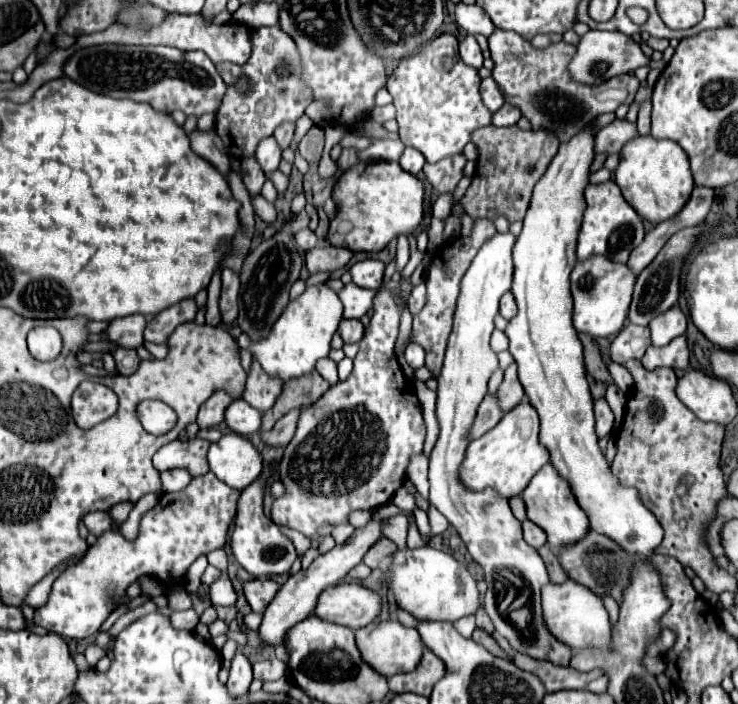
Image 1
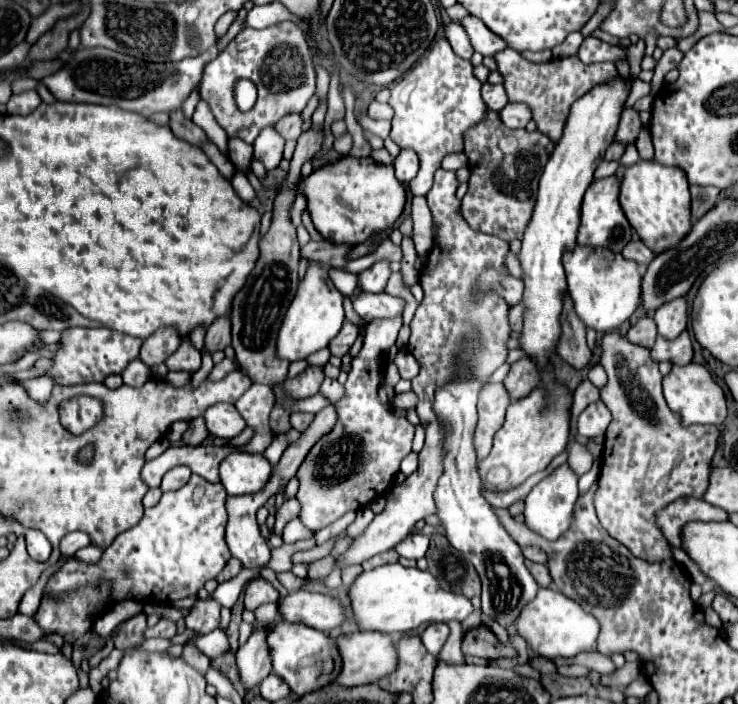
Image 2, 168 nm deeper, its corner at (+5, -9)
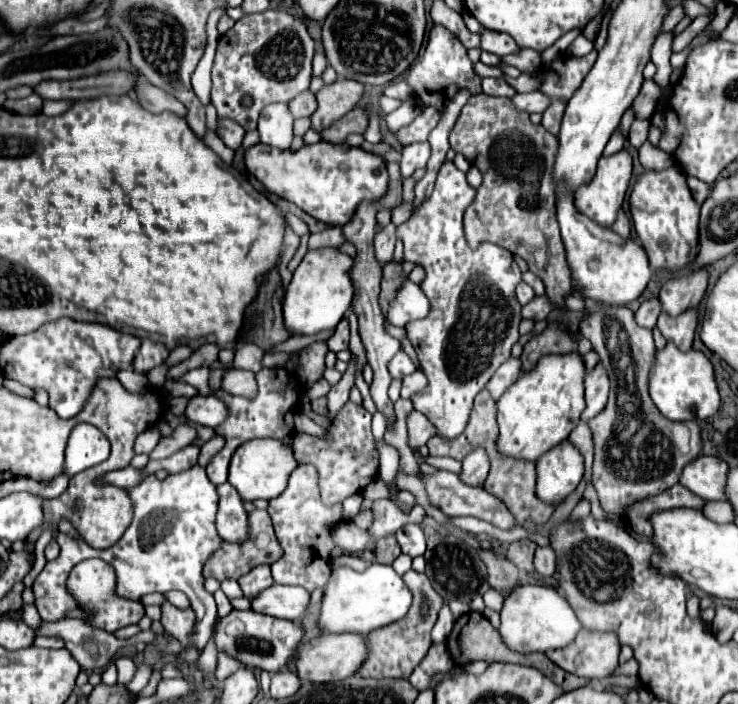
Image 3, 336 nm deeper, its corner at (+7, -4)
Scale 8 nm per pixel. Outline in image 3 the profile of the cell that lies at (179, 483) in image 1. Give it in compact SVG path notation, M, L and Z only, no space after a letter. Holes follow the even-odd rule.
M190 444L190 446L178 450L176 454L168 456L168 458L164 458L164 460L150 460L150 462L146 464L146 470L148 470L150 474L154 474L154 472L158 472L158 470L166 470L168 474L178 474L178 472L182 472L182 470L192 468L192 466L196 464L196 460L198 460L198 446Z

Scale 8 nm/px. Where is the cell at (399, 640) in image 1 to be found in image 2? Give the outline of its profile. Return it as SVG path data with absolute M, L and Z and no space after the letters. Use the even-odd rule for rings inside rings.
M354 631L350 635L340 635L336 639L336 647L342 657L342 671L336 677L336 685L342 687L356 687L356 685L366 685L366 683L378 683L380 677L388 675L392 667L396 667L396 651L392 647L392 637L384 633L366 633L366 631Z

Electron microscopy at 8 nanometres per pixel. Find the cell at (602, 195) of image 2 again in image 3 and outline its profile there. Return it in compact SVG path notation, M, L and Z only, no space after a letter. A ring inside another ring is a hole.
M620 150L618 154L608 156L608 158L600 158L598 170L596 170L592 182L578 188L578 192L574 194L574 206L578 208L580 214L588 216L596 224L610 228L618 218L618 210L622 208L630 176L632 176L632 158L626 150Z

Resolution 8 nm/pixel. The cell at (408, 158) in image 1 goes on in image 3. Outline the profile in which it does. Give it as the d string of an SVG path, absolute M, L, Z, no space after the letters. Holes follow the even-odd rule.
M418 142L418 144L408 144L400 150L400 172L402 178L412 176L418 168L424 168L428 158L430 158L430 144L428 142Z

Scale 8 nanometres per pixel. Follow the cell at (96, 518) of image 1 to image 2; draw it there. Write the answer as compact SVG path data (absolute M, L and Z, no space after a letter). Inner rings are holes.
M80 531L68 533L68 535L64 537L64 541L60 541L60 553L72 557L78 549L82 549L82 547L86 547L86 545L90 545L90 539L88 539L84 533L80 533Z

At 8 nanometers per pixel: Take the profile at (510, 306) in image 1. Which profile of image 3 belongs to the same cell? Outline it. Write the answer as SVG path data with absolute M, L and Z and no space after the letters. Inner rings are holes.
M536 296L526 306L522 306L522 318L524 320L538 322L538 320L544 320L550 312L552 312L552 306L550 306L550 302L548 302L546 296Z

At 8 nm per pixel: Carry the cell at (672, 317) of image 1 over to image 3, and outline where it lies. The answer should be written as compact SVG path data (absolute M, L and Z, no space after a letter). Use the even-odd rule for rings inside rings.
M696 270L682 278L664 282L658 296L662 302L662 312L670 316L678 316L684 310L696 308L706 292L706 286L708 286L706 270Z

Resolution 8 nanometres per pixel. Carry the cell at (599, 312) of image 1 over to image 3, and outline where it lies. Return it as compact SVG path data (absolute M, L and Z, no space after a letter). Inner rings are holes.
M558 186L556 218L560 224L568 266L572 270L578 294L584 300L594 300L600 304L628 306L644 292L646 284L652 278L652 268L648 264L644 248L636 240L620 240L620 236L610 228L602 228L596 222L590 222L590 218L578 214L572 200L572 194Z

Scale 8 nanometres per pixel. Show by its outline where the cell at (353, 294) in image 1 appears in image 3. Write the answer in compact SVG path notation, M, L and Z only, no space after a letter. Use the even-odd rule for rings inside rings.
M406 280L402 290L398 290L398 294L394 294L394 302L390 302L390 310L388 310L386 318L394 326L406 326L406 322L410 322L410 320L424 318L428 314L428 310L430 310L430 302L424 296L424 292L420 290L420 286Z

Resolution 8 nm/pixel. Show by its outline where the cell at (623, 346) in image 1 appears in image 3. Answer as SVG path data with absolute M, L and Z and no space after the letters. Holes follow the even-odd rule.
M650 298L650 300L642 302L634 316L636 316L638 326L644 326L644 328L652 330L656 326L658 316L660 316L660 302L658 302L658 298Z

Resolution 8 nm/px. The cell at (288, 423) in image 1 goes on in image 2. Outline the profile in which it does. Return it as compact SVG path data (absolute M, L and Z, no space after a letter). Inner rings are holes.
M292 413L290 423L292 423L292 427L294 427L294 429L304 431L304 429L312 423L312 419L314 419L314 415L312 415L312 413Z

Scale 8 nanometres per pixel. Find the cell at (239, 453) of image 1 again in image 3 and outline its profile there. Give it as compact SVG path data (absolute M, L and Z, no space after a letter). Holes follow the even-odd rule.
M264 438L264 440L250 440L244 442L232 456L230 460L230 472L228 472L228 482L240 492L240 496L244 500L272 500L278 494L282 494L282 490L286 488L288 476L290 472L296 468L296 460L292 456L292 450L282 446L280 440L272 440L272 438Z

